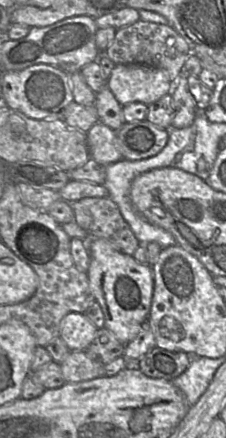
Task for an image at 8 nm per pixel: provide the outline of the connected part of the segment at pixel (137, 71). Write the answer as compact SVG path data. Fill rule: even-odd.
M116 65L106 83L122 106L152 104L165 95L171 95L171 86L172 82L165 71L145 65Z

